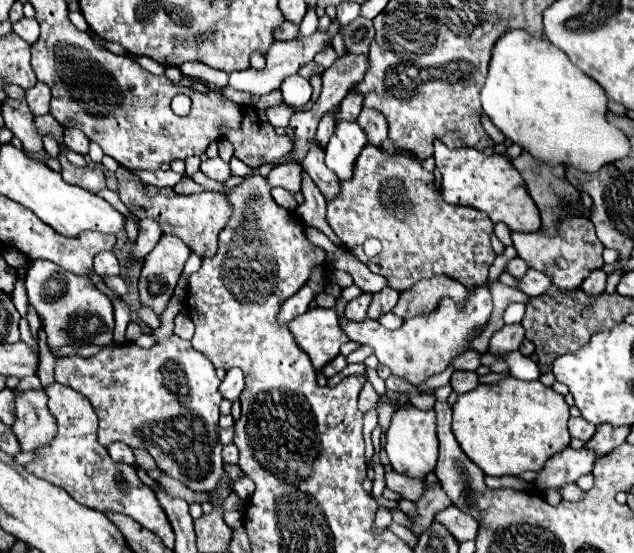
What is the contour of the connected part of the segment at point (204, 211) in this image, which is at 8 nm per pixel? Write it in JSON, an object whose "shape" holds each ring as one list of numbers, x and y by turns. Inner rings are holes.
{"shape":[[119,182,119,198,121,202,139,218,143,214,149,218,157,218,163,226,165,234,173,234,181,238,195,254,201,258,213,256,217,252,217,234,225,228,233,214,233,206,227,196,221,192,201,192,191,196,181,196,173,188,157,188,135,182]]}

